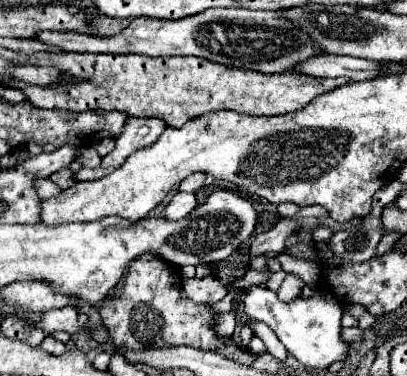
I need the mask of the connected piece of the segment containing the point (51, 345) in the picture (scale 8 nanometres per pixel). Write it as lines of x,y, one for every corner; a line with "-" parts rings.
46,335
44,341
42,341
42,349
48,351
48,353
52,353
52,355
60,355
62,351
66,351
66,345
60,343
60,341
56,341
52,335

